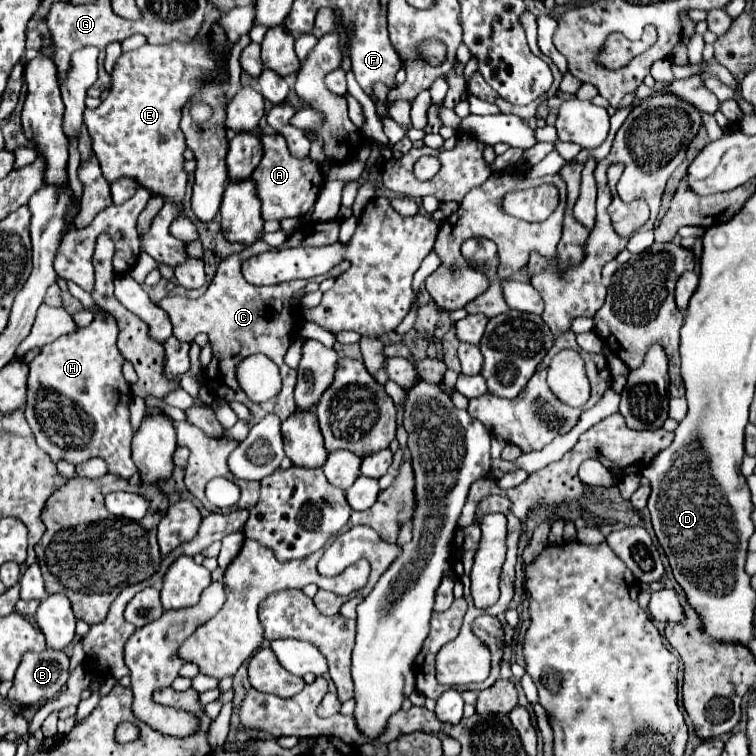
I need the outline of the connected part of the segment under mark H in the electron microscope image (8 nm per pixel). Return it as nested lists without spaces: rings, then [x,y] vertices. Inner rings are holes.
[[[95,312],[93,322],[87,328],[77,328],[71,334],[57,338],[55,342],[41,348],[41,354],[29,364],[27,382],[27,402],[25,418],[35,434],[37,446],[51,456],[53,462],[65,460],[73,466],[83,464],[91,458],[103,458],[107,462],[107,472],[123,480],[129,480],[137,468],[131,458],[131,438],[133,428],[129,422],[129,402],[133,398],[131,386],[121,374],[123,356],[119,354],[117,342],[117,322],[107,312]]]

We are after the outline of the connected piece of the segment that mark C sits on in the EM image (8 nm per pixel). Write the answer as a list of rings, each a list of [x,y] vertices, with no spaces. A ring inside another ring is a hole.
[[[259,240],[259,242],[253,242],[251,246],[247,246],[243,252],[223,258],[221,264],[217,266],[215,278],[211,280],[207,292],[201,298],[187,300],[183,296],[167,296],[159,302],[159,306],[169,314],[171,324],[173,324],[173,334],[178,340],[192,342],[199,333],[209,336],[213,358],[211,358],[211,364],[203,370],[203,378],[209,378],[209,380],[205,380],[205,384],[211,388],[211,392],[215,396],[243,402],[253,412],[253,420],[249,422],[251,426],[257,424],[267,414],[277,414],[281,420],[285,420],[297,410],[295,400],[293,400],[297,370],[289,368],[283,362],[283,356],[289,348],[291,334],[295,332],[295,326],[301,320],[299,310],[289,304],[289,298],[297,290],[301,290],[303,284],[301,284],[301,280],[295,280],[295,282],[283,282],[279,286],[251,286],[251,284],[247,284],[247,280],[241,274],[241,264],[247,258],[251,258],[257,252],[263,252],[267,248],[269,246],[265,244],[265,240]],[[249,352],[261,352],[261,354],[273,358],[273,362],[279,366],[281,378],[283,378],[281,392],[275,398],[261,402],[261,404],[251,402],[237,384],[237,364],[243,358],[247,358]]]

